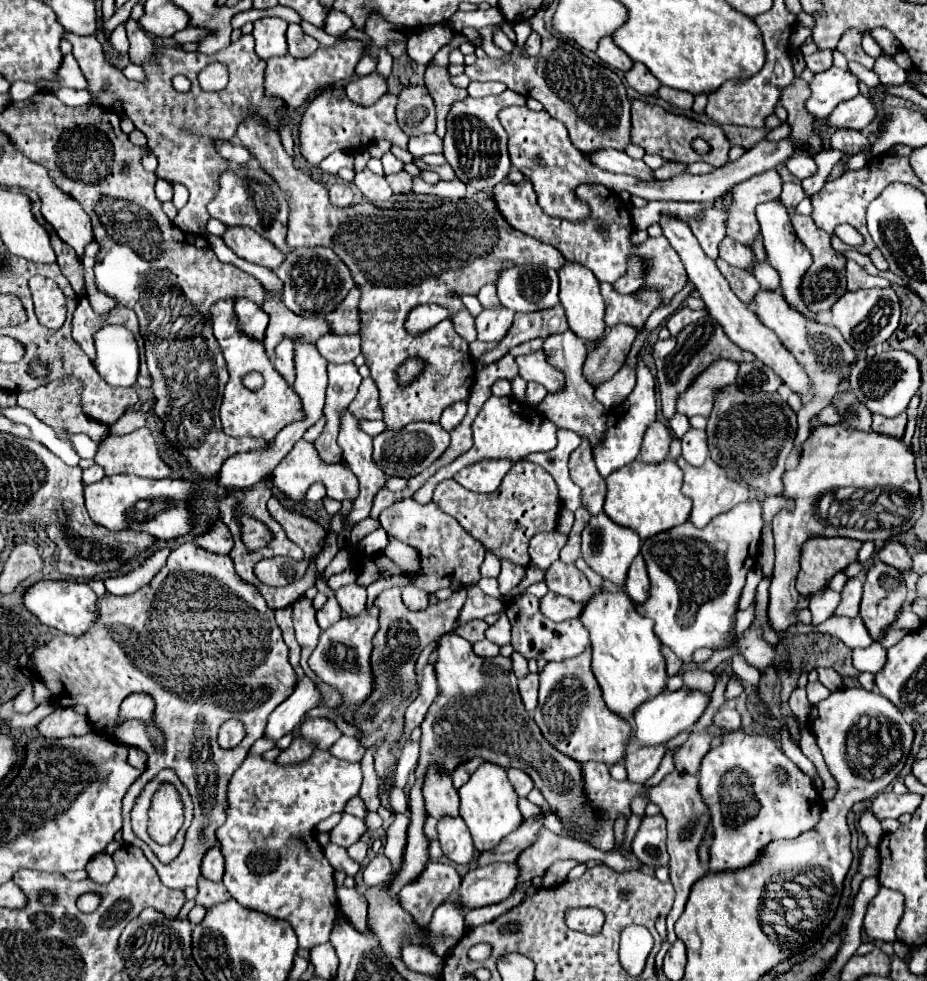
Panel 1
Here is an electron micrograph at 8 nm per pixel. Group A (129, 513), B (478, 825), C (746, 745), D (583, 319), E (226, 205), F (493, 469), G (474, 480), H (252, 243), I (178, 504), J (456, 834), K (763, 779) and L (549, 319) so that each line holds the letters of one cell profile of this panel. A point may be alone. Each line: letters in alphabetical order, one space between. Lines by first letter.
A I
B
C K
D
E
F G
H
J
L

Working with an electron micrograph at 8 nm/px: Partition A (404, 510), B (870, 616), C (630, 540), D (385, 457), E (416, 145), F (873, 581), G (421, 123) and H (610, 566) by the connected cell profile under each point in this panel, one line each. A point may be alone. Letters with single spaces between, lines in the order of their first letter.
A
B F
C H
D
E
G

